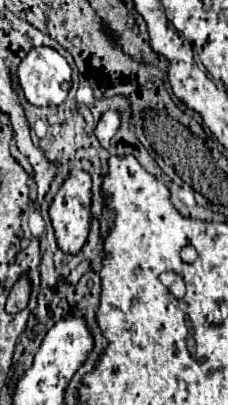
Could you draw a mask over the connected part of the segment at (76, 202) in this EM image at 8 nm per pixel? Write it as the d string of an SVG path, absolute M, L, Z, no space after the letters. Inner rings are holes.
M75 170L49 208L57 244L67 254L77 254L89 236L91 224L91 176Z

